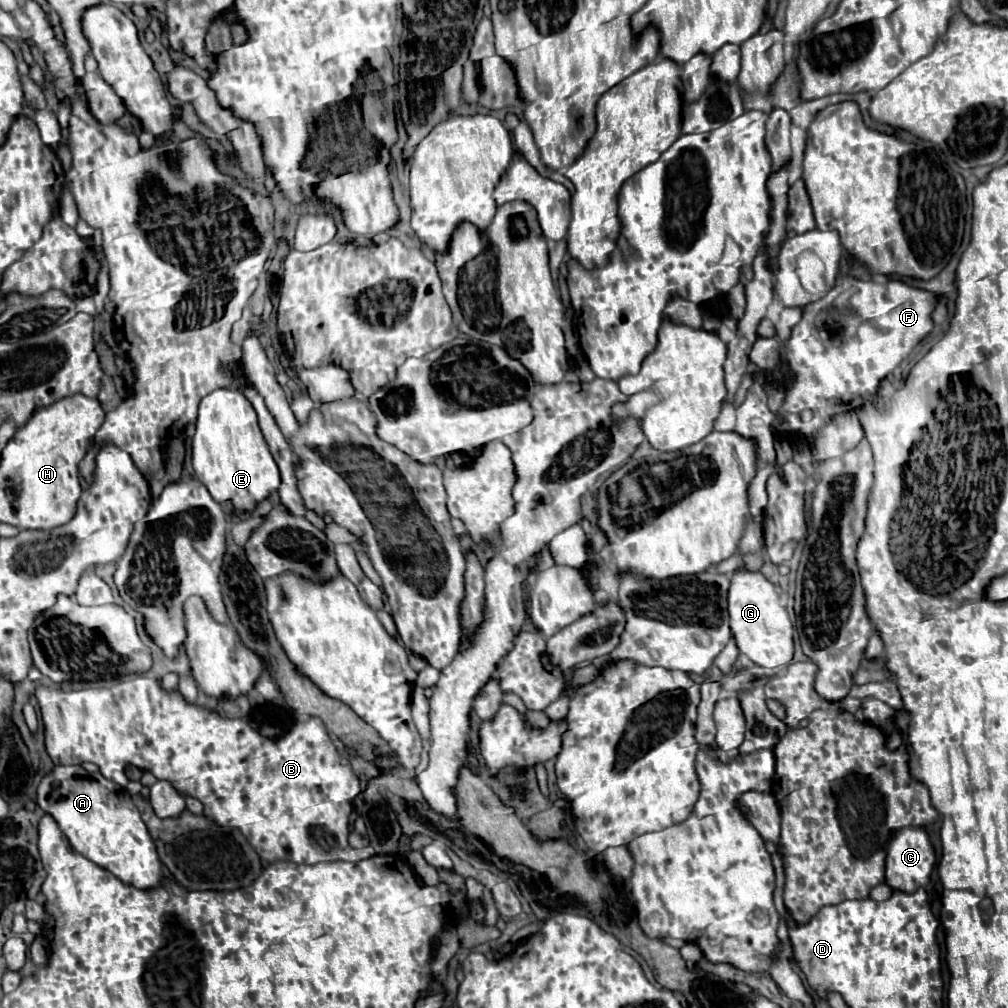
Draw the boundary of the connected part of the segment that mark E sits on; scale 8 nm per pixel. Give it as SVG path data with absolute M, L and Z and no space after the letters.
M216 388L200 400L196 434L192 440L192 466L196 478L216 502L231 502L236 510L254 510L280 486L280 472L260 432L256 410L242 390Z

